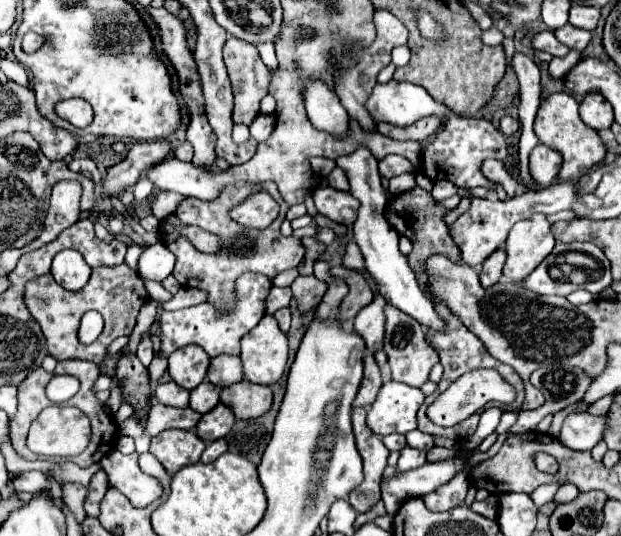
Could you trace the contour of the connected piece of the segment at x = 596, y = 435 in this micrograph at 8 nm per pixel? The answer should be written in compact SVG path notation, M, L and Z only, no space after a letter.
M572 412L566 416L558 440L572 450L592 450L602 440L604 428L604 418L590 416L588 412Z

